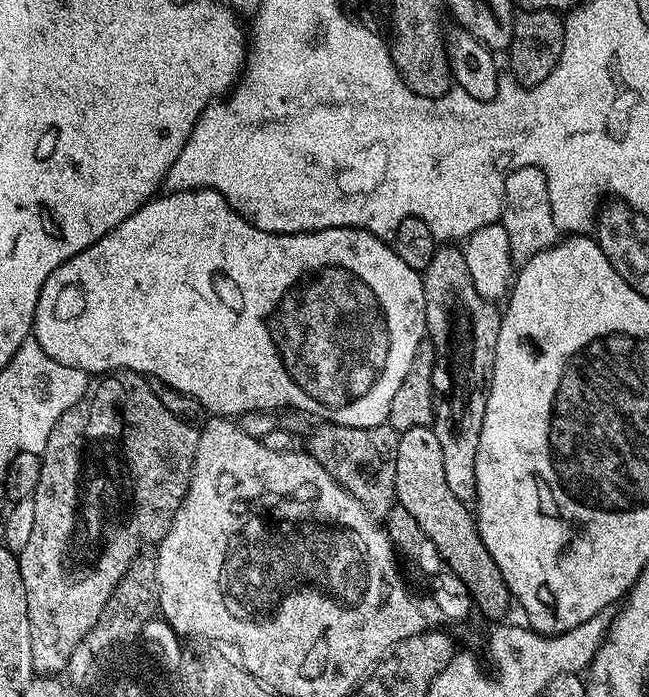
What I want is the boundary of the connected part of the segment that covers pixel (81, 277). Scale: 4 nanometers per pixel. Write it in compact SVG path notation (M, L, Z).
M193 188L187 192L157 195L130 214L126 222L110 229L86 250L74 254L46 278L36 307L34 339L62 366L77 368L89 374L139 372L153 381L161 380L184 396L193 396L212 416L240 418L243 412L260 412L263 408L297 408L320 416L321 421L355 428L369 428L385 423L390 401L410 371L410 362L418 346L426 339L424 327L424 281L402 258L395 247L364 228L327 228L317 232L273 234L258 230L244 220L212 188Z

